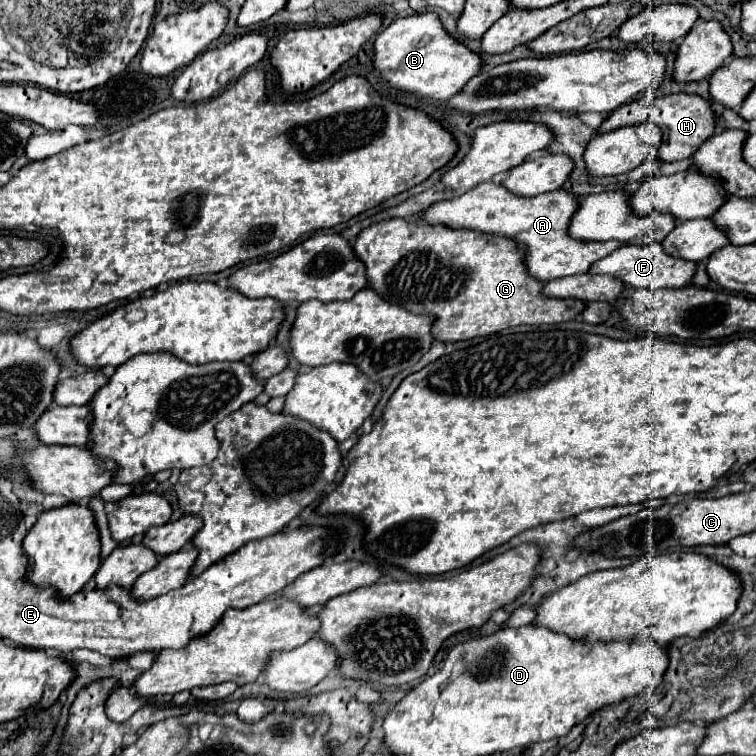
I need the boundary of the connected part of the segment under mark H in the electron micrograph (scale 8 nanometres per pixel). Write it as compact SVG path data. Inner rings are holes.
M670 94L670 96L660 96L660 98L644 96L642 100L620 106L618 110L614 110L606 116L602 126L598 128L598 134L606 134L610 130L648 122L648 120L652 120L656 126L660 126L660 130L664 134L664 140L660 146L660 160L664 160L664 162L690 158L694 154L694 150L706 138L710 138L714 134L714 128L716 128L716 116L714 116L708 100L704 100L696 94L692 94L692 96L690 94Z

